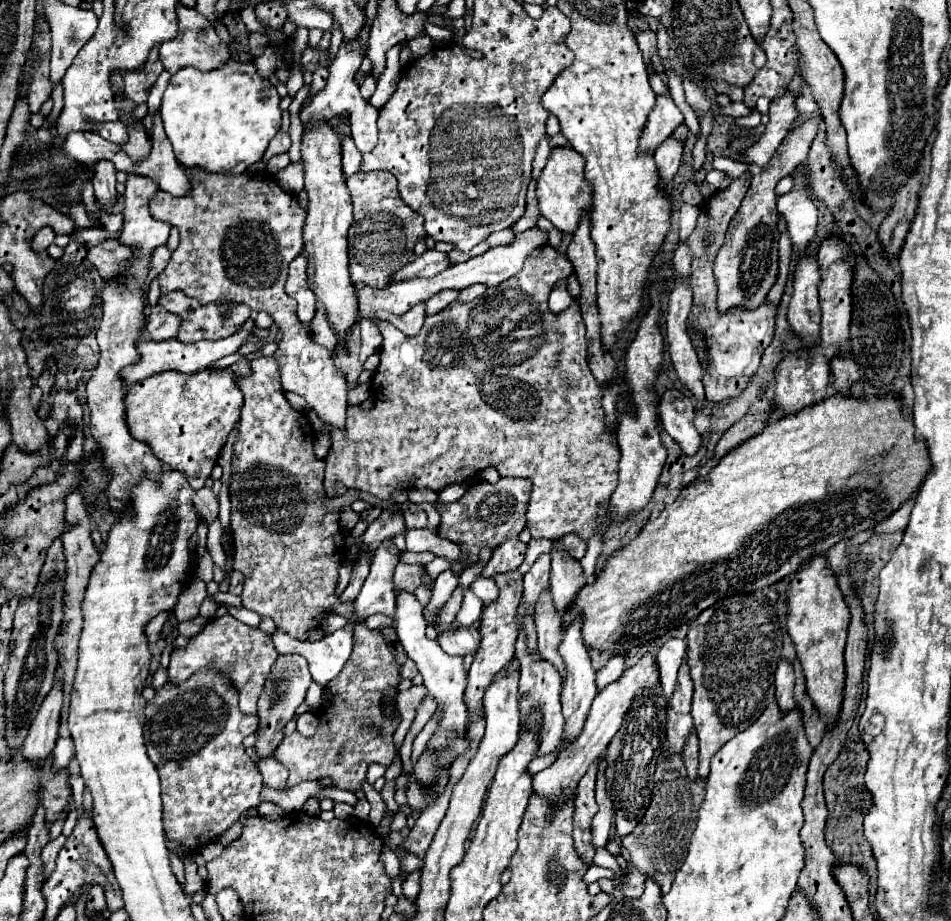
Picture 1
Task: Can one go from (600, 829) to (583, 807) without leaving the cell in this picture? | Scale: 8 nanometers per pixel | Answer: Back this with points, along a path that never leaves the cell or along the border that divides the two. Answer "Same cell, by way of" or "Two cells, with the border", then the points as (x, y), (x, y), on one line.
Two cells, with the border (595, 851), (591, 843), (590, 824), (598, 811), (595, 787), (602, 758)

